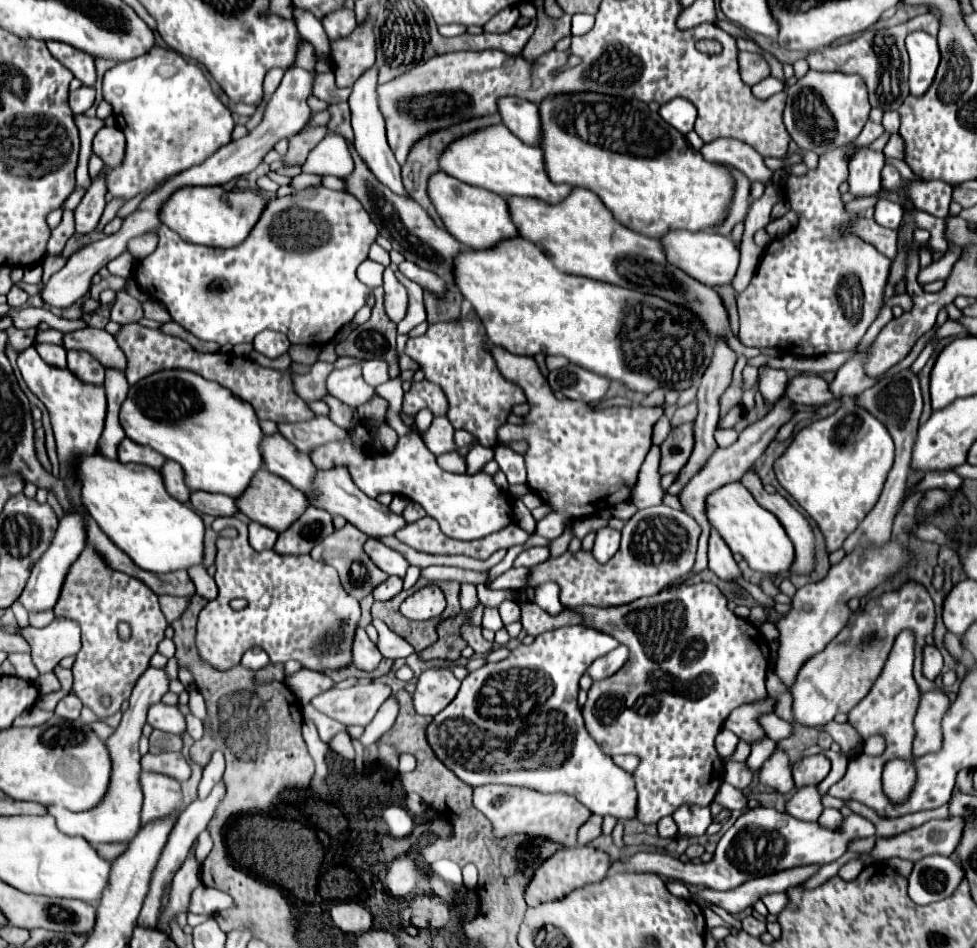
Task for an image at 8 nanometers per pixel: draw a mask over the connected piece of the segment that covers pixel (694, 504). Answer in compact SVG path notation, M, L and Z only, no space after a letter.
M781 397L781 399L773 405L773 409L771 409L763 419L759 419L759 421L751 423L749 427L745 427L745 429L739 433L739 439L737 439L731 447L727 447L727 449L717 449L715 455L711 455L711 459L707 461L707 465L705 465L705 467L689 481L689 485L681 491L679 499L681 499L683 507L685 507L685 511L687 511L689 515L693 515L693 517L697 519L697 523L701 525L701 529L703 529L703 533L701 533L701 537L699 537L697 563L695 563L695 569L693 569L693 573L691 573L689 577L697 575L699 571L703 571L703 569L707 567L707 533L709 533L709 521L707 521L707 517L705 517L703 511L701 511L701 507L705 505L705 497L707 497L711 491L715 491L715 489L719 489L719 487L723 487L723 485L727 485L727 483L731 483L731 481L739 481L739 479L743 477L743 473L765 453L765 449L769 447L769 443L775 439L777 429L781 429L787 421L791 421L791 419L795 417L795 413L797 413L797 411L795 411L793 403L791 403L789 399L785 399L785 397Z

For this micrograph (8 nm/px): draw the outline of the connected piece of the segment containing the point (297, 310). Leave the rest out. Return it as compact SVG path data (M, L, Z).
M317 187L317 189L305 189L305 191L297 191L289 197L279 197L279 199L273 199L269 201L265 213L261 215L261 219L257 221L257 225L253 227L253 231L249 233L249 237L239 245L239 247L233 247L233 249L213 249L213 247L205 247L205 245L193 245L193 243L185 243L175 231L171 231L167 225L161 225L159 227L159 245L157 249L145 257L139 267L137 267L137 273L135 273L135 279L139 283L139 287L143 287L143 291L151 291L155 299L159 299L169 315L173 317L175 323L179 323L183 329L187 329L189 333L193 333L195 337L203 339L203 341L215 341L219 345L237 345L237 343L251 343L255 339L257 333L265 331L265 329L273 329L273 331L279 331L283 335L287 335L287 339L291 343L301 343L301 345L309 345L309 347L323 347L327 345L337 333L339 329L349 323L355 313L365 305L365 299L367 299L367 293L369 293L369 287L365 287L355 271L357 267L367 259L367 251L369 251L369 245L375 241L377 237L377 225L371 221L371 217L367 215L365 207L351 195L351 193L339 193L339 191L331 191L327 187Z

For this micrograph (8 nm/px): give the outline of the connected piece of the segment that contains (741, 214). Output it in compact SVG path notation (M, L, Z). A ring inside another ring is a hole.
M731 167L731 171L733 171L733 175L737 179L737 189L735 189L735 199L733 199L733 205L729 209L727 219L723 221L723 225L715 227L715 231L721 233L721 235L729 235L731 229L733 229L733 225L745 219L745 215L749 211L749 203L751 203L749 201L749 185L751 185L751 181L743 173L739 173L737 169Z

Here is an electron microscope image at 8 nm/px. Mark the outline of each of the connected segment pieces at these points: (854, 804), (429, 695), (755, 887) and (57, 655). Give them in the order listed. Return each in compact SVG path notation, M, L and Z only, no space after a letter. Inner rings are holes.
M847 801L847 805L863 815L865 819L869 819L871 823L875 823L877 827L877 837L893 837L893 835L899 835L903 831L909 831L913 827L919 827L923 825L925 821L929 821L931 817L949 817L949 805L943 805L939 809L933 809L933 811L919 811L919 813L911 813L911 815L903 815L903 817L895 817L895 819L889 819L889 817L881 817L875 809L859 803L859 801Z
M427 669L419 675L415 693L413 693L413 707L419 715L435 717L443 711L457 695L459 681L447 669Z
M803 865L803 867L795 867L795 869L785 869L785 871L779 871L773 875L765 875L759 879L751 879L751 881L743 883L741 887L737 887L733 891L725 891L725 893L713 891L713 889L703 889L703 891L694 893L692 898L700 906L703 901L706 901L727 909L729 913L739 913L769 893L787 891L789 887L803 885L817 871L819 871L817 865Z
M55 619L43 629L27 627L21 635L31 645L31 659L39 673L49 673L63 657L75 655L81 647L79 625L71 619Z

